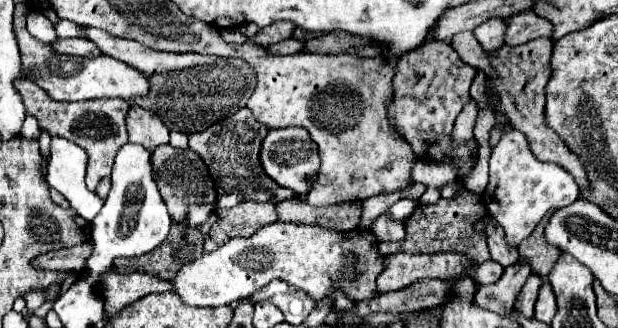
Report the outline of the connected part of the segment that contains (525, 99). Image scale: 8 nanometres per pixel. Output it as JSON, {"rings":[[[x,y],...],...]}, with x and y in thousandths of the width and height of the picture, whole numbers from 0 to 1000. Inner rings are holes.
{"rings":[[[749,95],[739,101],[730,119],[730,143],[743,162],[746,186],[782,216],[788,235],[788,265],[785,277],[804,302],[801,326],[804,345],[811,345],[824,381],[837,399],[843,399],[853,418],[853,436],[866,479],[872,491],[892,491],[921,521],[937,570],[950,570],[950,527],[943,503],[937,497],[934,473],[927,473],[911,430],[905,430],[905,412],[898,412],[888,387],[882,387],[882,259],[892,229],[888,180],[895,155],[895,131],[888,113],[872,113],[853,137],[837,137],[837,143],[811,143],[801,162],[782,155],[775,125],[769,119],[765,95]]]}

